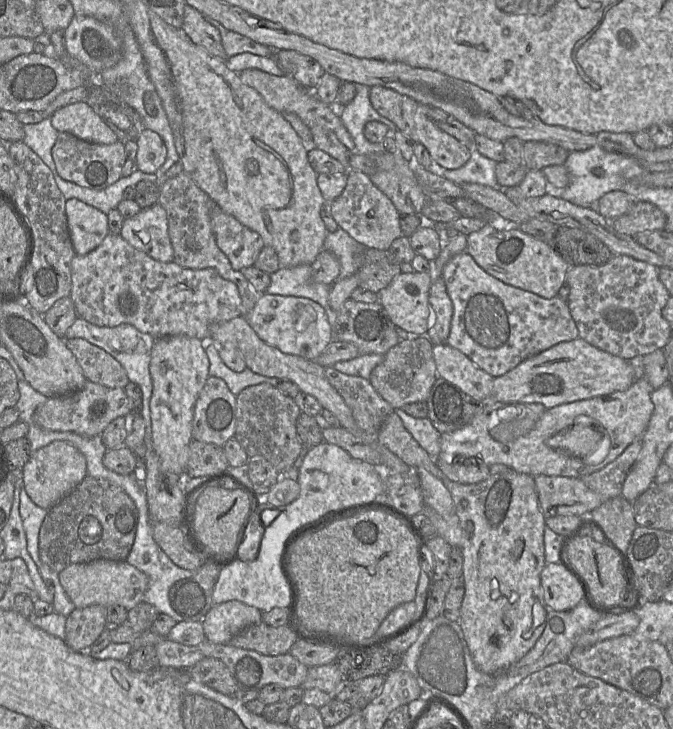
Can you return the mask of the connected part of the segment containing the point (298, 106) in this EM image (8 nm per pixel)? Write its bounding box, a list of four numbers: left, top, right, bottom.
[238,69,342,131]

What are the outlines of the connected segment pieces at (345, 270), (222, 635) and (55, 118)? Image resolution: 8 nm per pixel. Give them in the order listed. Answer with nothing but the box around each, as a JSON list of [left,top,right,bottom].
[[323,228,367,279],[201,600,261,644],[50,101,119,144]]

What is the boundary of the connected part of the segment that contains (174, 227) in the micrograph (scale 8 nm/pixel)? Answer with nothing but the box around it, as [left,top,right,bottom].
[158,172,260,317]

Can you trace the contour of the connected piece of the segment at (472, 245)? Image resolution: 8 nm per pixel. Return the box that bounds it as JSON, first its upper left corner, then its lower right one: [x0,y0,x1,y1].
[466,222,570,299]

